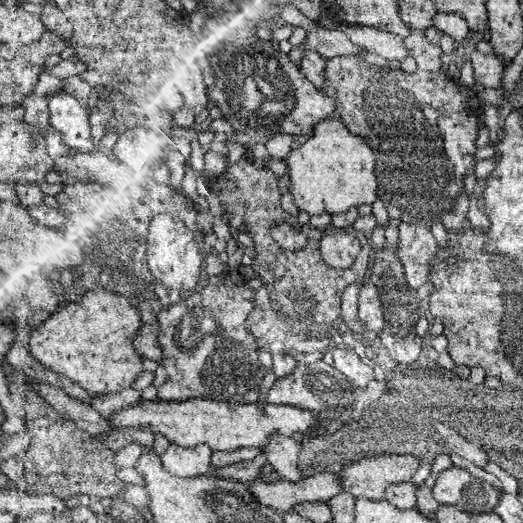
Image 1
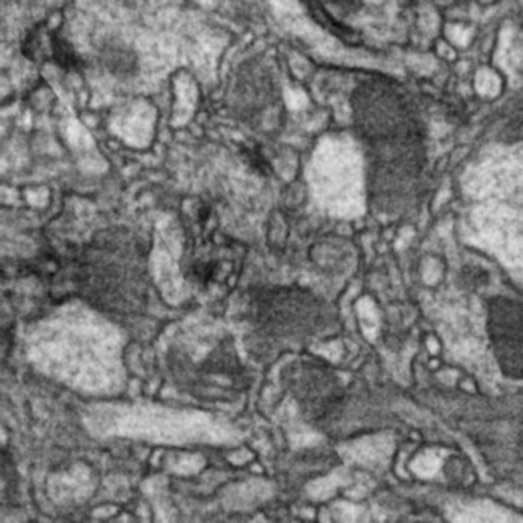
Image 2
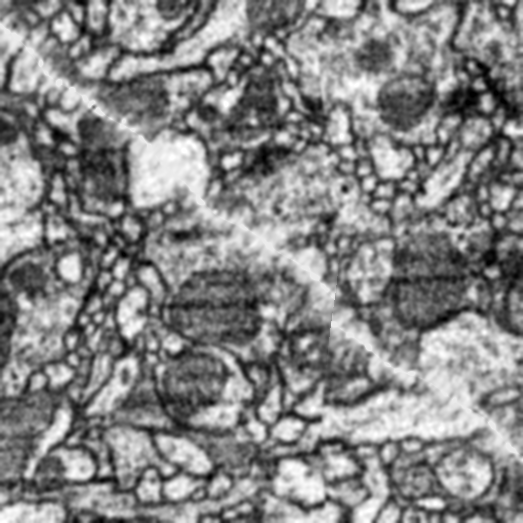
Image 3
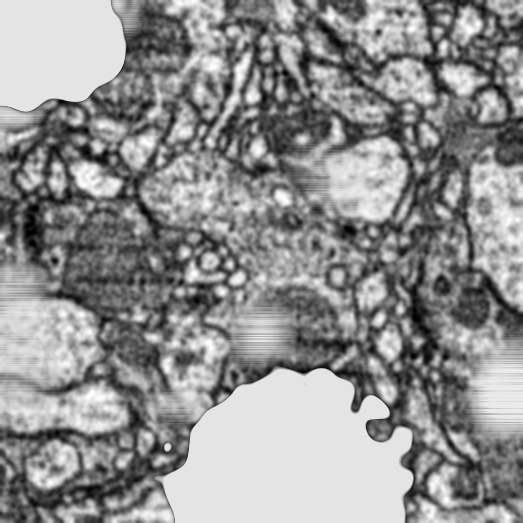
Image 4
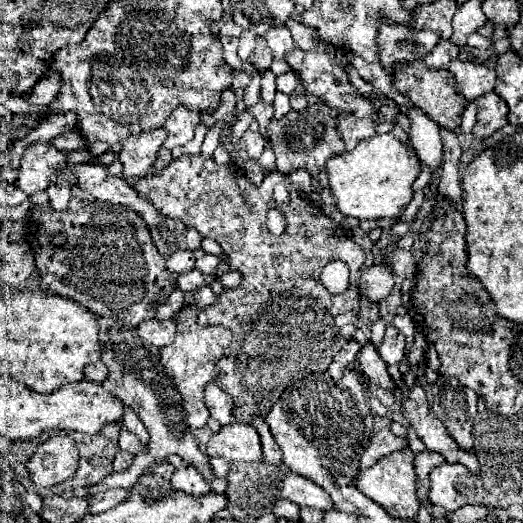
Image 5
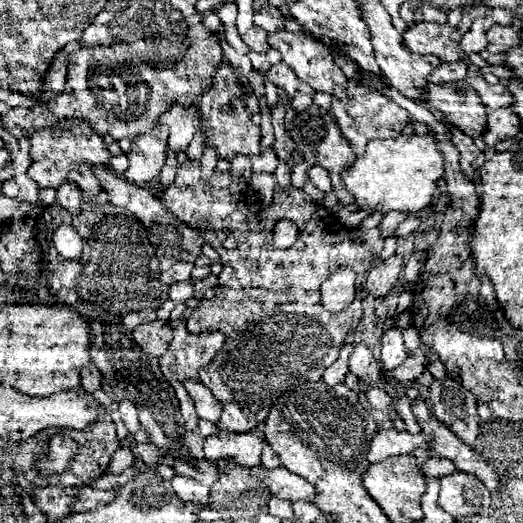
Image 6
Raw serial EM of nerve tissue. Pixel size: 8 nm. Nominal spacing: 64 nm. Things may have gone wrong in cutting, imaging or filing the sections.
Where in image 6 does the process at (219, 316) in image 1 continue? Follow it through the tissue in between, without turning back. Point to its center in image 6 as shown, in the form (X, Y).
(189, 352)

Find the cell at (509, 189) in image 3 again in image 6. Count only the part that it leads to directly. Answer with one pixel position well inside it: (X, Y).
(58, 155)

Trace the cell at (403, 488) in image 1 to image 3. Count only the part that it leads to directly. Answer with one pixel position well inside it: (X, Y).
(149, 490)

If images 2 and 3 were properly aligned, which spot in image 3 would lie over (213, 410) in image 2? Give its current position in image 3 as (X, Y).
(311, 380)

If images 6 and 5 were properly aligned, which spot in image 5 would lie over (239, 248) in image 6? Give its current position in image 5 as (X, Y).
(237, 238)

